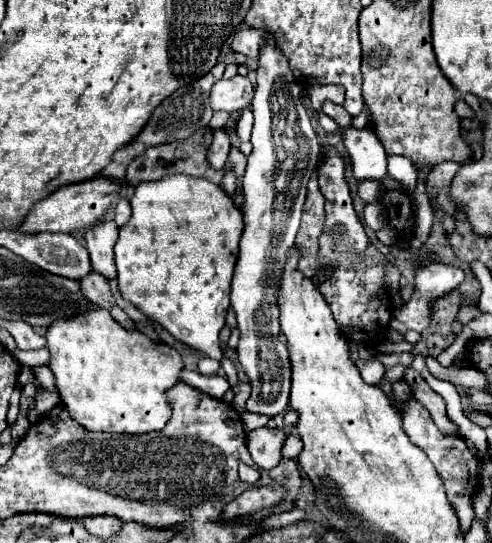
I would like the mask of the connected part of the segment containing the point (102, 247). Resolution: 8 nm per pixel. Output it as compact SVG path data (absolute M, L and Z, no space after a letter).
M98 222L86 232L86 248L90 252L92 270L100 276L114 280L116 278L116 266L114 266L114 244L118 238L118 226L116 222Z

